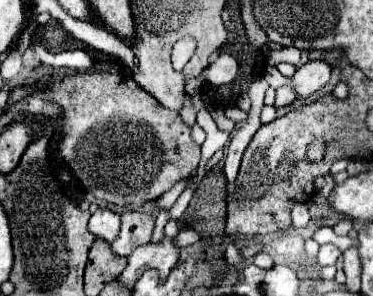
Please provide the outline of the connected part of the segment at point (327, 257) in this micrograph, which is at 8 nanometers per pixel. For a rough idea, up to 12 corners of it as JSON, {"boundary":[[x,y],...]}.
{"boundary":[[326,244],[318,252],[320,266],[336,264],[340,250]]}

